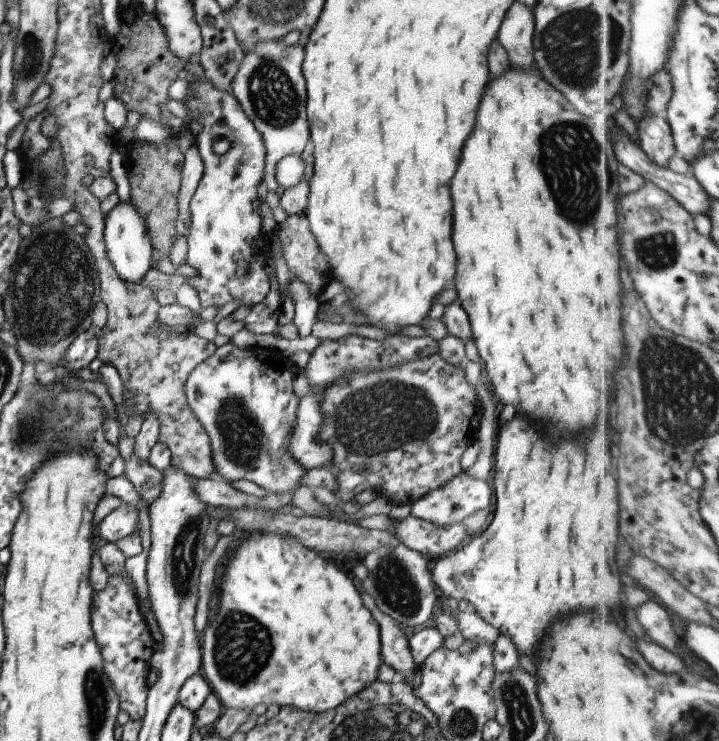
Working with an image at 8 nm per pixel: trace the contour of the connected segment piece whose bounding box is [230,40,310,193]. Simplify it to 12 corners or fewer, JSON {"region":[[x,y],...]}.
{"region":[[258,43],[230,88],[263,134],[262,181],[310,139],[298,44]]}

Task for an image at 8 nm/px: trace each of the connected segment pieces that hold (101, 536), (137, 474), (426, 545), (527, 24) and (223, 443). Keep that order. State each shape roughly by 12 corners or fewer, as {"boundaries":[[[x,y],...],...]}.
{"boundaries":[[[127,504],[96,526],[98,542],[115,543],[138,529],[138,509]],[[133,453],[124,474],[150,505],[160,496],[164,472]],[[412,514],[392,534],[432,561],[470,536],[461,523],[436,526]],[[514,2],[498,38],[514,67],[534,66],[535,16]],[[231,340],[184,386],[215,472],[292,493],[294,364]]]}

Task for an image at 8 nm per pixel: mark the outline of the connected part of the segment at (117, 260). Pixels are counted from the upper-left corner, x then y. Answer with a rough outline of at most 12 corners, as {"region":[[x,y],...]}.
{"region":[[120,200],[104,220],[108,258],[125,281],[152,268],[144,217]]}

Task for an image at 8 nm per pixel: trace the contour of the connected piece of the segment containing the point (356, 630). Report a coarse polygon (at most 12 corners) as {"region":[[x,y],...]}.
{"region":[[254,531],[201,671],[222,706],[329,711],[378,680],[356,580]]}

